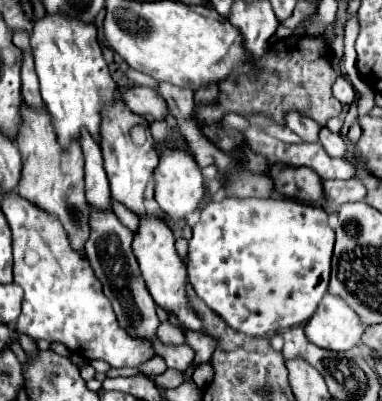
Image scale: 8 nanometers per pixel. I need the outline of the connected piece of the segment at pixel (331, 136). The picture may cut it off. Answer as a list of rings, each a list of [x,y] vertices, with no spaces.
[[[326,127],[320,129],[320,143],[322,143],[324,151],[326,151],[330,157],[340,157],[340,159],[344,159],[346,153],[348,153],[348,145],[344,143],[344,139],[342,139],[338,133],[328,131]]]

